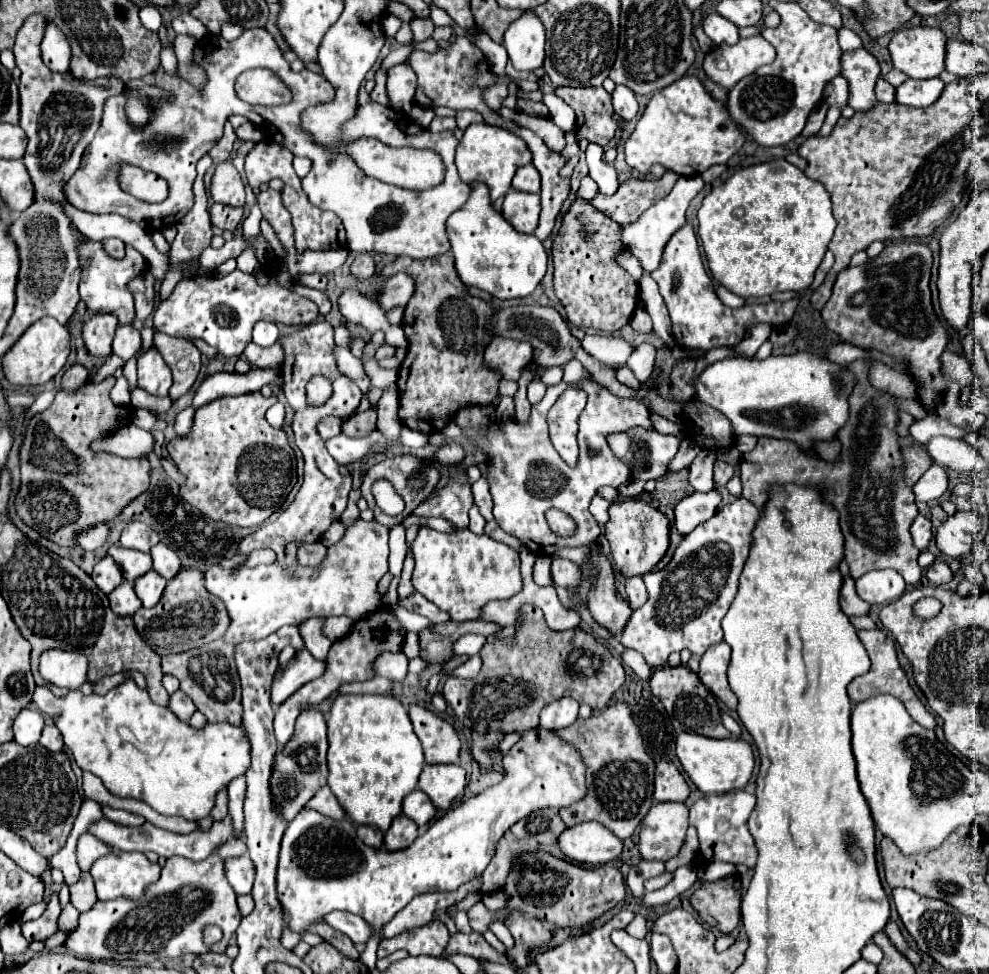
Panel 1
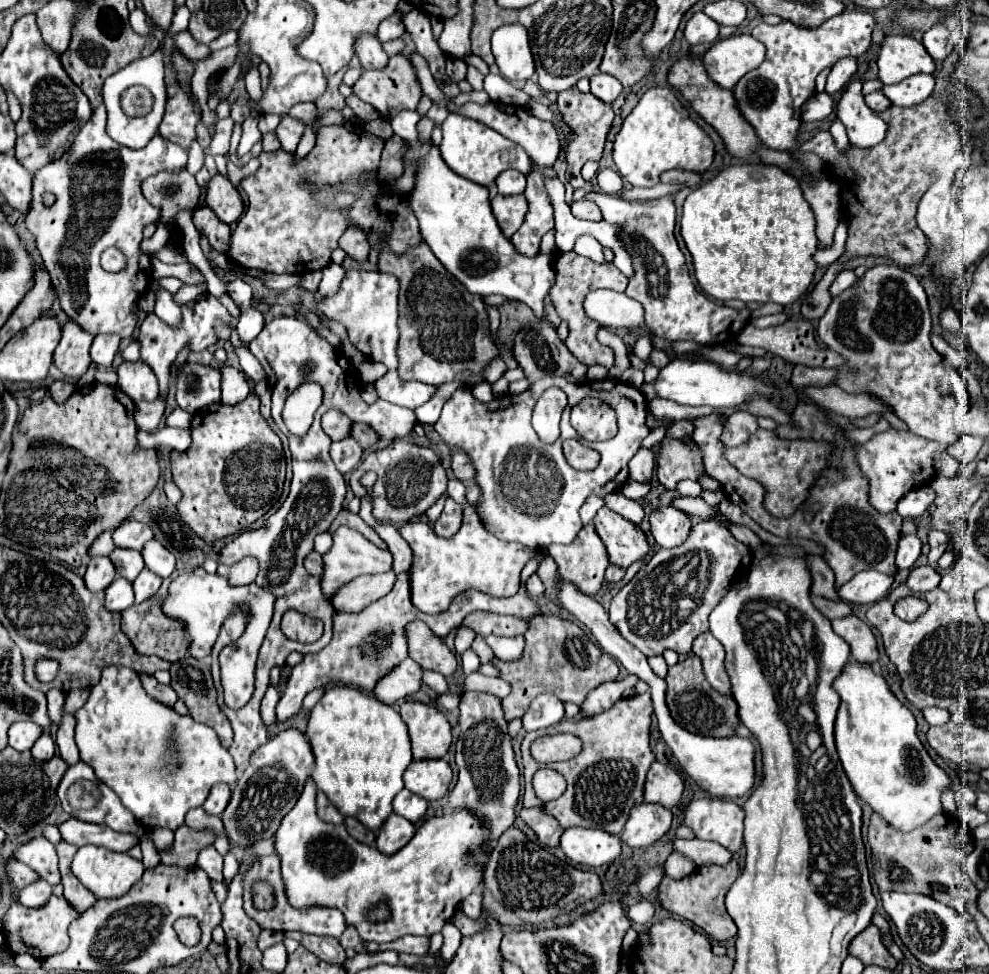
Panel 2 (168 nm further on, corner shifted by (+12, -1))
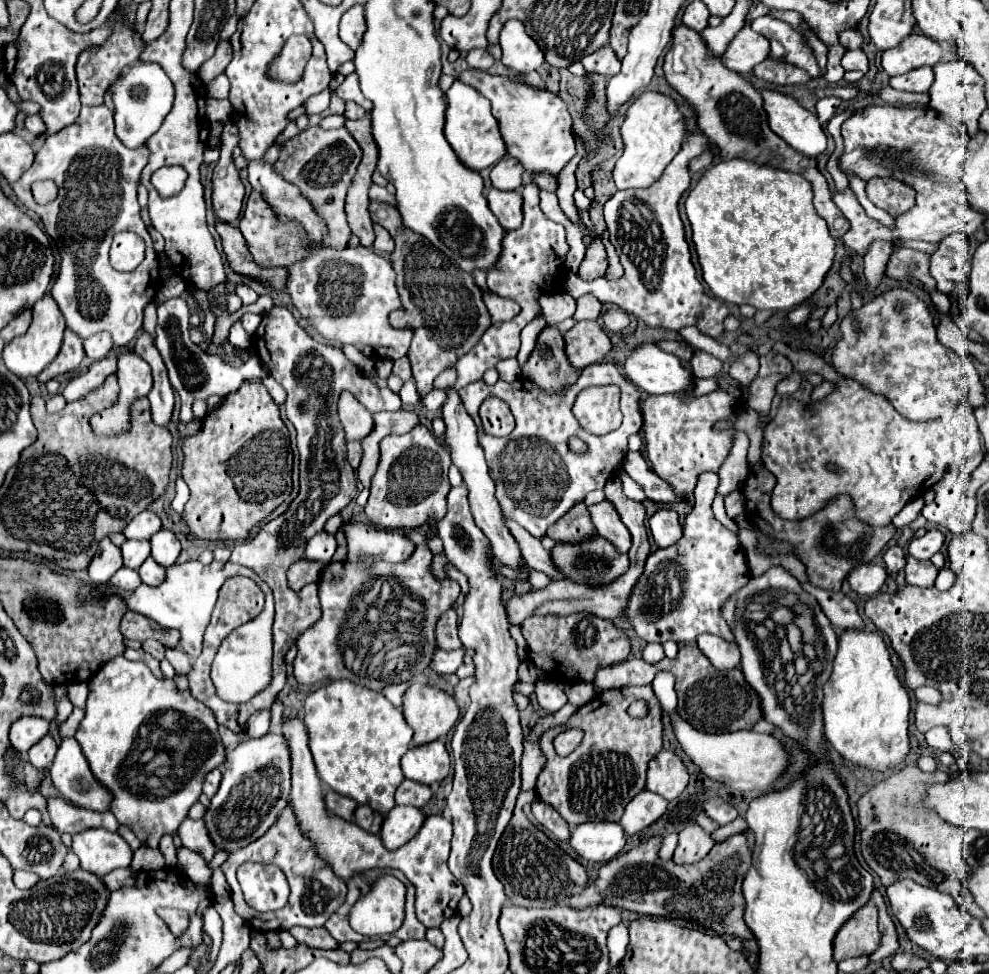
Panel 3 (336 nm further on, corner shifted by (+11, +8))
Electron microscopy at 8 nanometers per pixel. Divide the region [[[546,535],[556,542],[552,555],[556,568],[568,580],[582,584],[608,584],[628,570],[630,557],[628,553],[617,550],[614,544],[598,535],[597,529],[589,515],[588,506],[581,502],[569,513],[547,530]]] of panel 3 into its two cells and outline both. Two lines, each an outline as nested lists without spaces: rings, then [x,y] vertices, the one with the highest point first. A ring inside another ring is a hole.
[[[581,502],[569,513],[547,530],[546,535],[559,545],[584,545],[594,541],[598,536],[597,529],[589,515],[588,506]]]
[[[600,535],[595,537],[594,541],[586,542],[584,545],[559,545],[556,543],[552,555],[556,568],[559,568],[563,577],[582,584],[608,584],[623,575],[630,565],[628,553],[619,552],[614,544]]]

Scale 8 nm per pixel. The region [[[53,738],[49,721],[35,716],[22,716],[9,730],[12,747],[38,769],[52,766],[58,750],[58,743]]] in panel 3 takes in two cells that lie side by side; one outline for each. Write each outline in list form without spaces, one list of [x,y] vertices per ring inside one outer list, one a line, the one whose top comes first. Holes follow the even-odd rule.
[[[22,716],[10,727],[9,740],[21,756],[26,756],[29,748],[50,732],[50,723],[46,719]]]
[[[53,732],[47,733],[39,742],[29,748],[25,758],[28,759],[32,767],[48,769],[52,766],[58,750],[58,743],[53,738]]]

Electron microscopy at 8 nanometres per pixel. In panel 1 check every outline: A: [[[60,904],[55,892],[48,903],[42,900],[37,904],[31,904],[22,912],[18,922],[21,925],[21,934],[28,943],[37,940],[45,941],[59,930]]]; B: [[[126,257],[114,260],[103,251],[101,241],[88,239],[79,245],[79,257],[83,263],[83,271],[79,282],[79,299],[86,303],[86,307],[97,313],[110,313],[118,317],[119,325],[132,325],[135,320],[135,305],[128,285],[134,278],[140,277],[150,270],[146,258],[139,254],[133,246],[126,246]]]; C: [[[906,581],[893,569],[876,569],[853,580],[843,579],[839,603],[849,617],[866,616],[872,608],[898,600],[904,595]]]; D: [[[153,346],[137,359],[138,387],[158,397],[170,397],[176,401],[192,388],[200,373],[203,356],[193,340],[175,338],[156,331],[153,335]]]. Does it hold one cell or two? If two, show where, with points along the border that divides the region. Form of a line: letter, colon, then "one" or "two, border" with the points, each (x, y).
A: two, border (47, 903), (43, 912), (38, 917), (20, 924)
B: one
C: two, border (855, 581), (855, 591), (872, 607)
D: two, border (153, 344), (164, 359), (172, 376), (171, 386), (168, 391), (169, 396)

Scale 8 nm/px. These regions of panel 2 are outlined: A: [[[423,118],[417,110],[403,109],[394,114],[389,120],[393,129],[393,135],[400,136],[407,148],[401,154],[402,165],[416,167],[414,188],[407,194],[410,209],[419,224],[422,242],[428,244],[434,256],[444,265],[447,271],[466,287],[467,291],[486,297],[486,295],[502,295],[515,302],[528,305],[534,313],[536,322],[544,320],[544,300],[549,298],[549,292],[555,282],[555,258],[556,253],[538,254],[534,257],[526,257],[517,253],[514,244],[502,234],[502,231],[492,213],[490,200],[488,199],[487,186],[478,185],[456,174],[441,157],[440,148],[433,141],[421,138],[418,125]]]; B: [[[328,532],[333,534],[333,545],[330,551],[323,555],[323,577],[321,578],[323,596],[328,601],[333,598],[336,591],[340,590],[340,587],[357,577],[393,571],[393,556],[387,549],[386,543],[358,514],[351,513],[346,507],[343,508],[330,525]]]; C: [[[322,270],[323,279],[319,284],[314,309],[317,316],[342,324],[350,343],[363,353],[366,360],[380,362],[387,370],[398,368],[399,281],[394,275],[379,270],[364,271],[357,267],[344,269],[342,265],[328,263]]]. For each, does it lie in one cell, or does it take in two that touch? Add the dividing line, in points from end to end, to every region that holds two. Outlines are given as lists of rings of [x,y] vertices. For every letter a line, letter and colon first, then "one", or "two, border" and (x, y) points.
A: one
B: two, border (333, 534), (341, 525), (346, 525), (361, 532), (377, 546), (386, 548)
C: two, border (345, 270), (336, 292), (325, 297), (318, 297)

